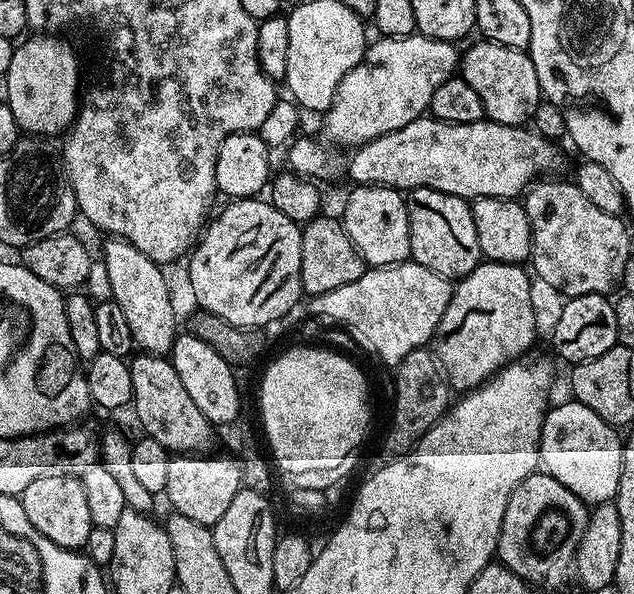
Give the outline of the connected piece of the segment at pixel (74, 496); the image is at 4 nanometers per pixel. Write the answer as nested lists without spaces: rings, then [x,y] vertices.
[[[53,473],[44,479],[35,479],[24,487],[20,495],[24,515],[28,515],[28,523],[40,531],[52,543],[65,549],[85,550],[88,535],[96,528],[92,523],[92,515],[88,512],[88,498],[84,496],[81,480],[74,475]]]

